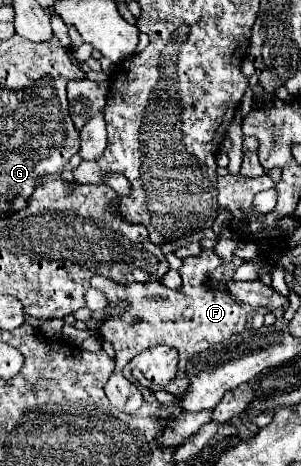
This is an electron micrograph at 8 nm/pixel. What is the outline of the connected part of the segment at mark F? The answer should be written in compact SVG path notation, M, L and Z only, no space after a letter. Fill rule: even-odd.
M212 249L202 251L196 257L184 259L184 263L180 267L180 275L182 275L180 289L168 289L160 281L130 283L130 285L122 287L102 275L92 277L90 287L102 291L106 295L110 307L114 307L118 303L126 303L124 313L116 315L116 317L106 317L106 321L102 321L102 325L100 325L100 341L112 343L112 347L116 351L116 363L118 363L116 369L118 371L122 371L124 365L132 357L136 357L138 353L142 353L144 349L148 349L152 345L176 347L180 353L180 365L178 365L178 375L176 375L174 383L164 387L158 385L154 385L154 387L174 395L182 395L190 385L190 381L186 381L186 365L188 365L190 357L210 349L210 345L214 345L214 343L220 343L246 329L246 311L242 309L242 305L234 297L230 297L230 293L226 293L222 289L214 289L208 283L210 271L214 271L220 263L222 263L222 259ZM188 307L194 311L192 319L182 317L182 311ZM136 319L142 319L142 323L132 325L132 321L136 321Z

